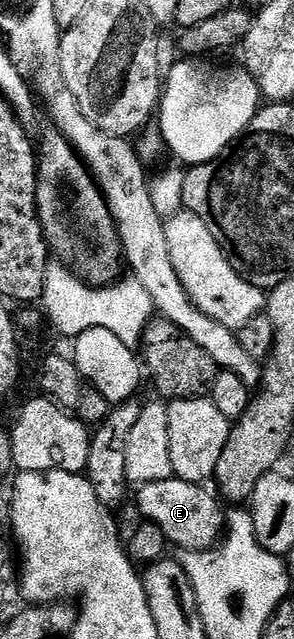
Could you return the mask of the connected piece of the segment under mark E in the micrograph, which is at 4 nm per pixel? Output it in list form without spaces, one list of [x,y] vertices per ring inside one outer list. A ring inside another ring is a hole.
[[[172,477],[165,481],[142,484],[136,490],[139,492],[135,495],[135,503],[143,514],[142,518],[155,525],[157,529],[161,529],[161,533],[165,533],[168,544],[172,548],[179,547],[180,552],[208,551],[224,534],[225,507],[206,489],[206,486]]]

